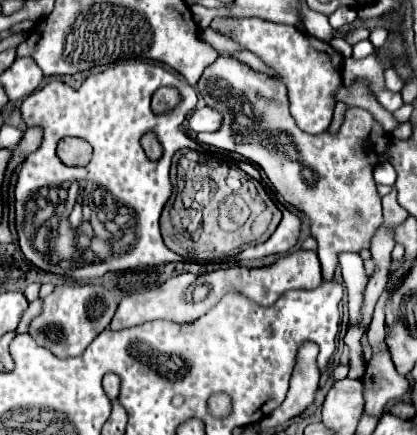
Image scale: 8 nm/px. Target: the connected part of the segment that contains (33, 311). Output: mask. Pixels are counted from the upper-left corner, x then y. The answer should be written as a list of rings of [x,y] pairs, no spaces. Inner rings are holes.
[[[39,298],[32,303],[29,304],[27,310],[23,312],[23,318],[21,318],[21,322],[19,322],[19,326],[17,326],[17,334],[27,334],[27,326],[29,326],[29,322],[33,320],[33,318],[37,318],[42,311],[42,300]]]

